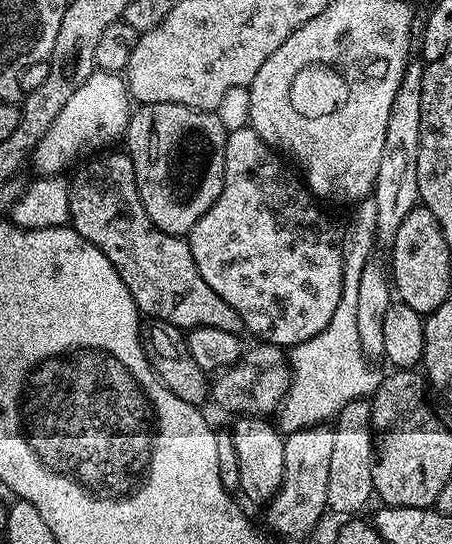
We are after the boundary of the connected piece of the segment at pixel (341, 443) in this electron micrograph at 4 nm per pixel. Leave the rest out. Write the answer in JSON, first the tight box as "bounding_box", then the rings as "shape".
{"bounding_box":[327,398,375,517],"shape":[[[368,398],[353,399],[332,424],[335,446],[331,457],[331,473],[327,480],[328,510],[341,517],[353,517],[374,498],[373,464],[375,462],[375,428],[373,426],[373,405]]]}

